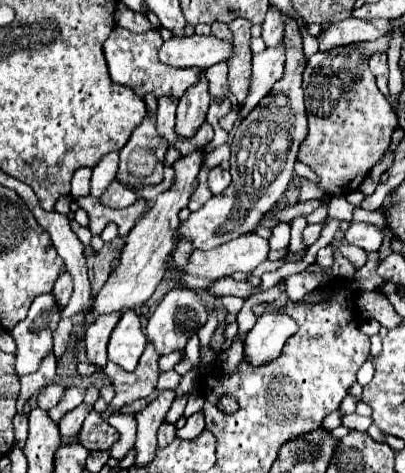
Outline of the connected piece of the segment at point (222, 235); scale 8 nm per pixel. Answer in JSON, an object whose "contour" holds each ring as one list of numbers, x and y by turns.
{"contour":[[283,16,283,18,285,18,285,38,283,40,287,42,285,76,271,88,271,92,235,128,235,136,233,136,233,144,231,144,231,170,229,170,233,176,231,186,227,186,227,190,223,190,221,194,213,196,201,210,191,212,189,220,183,222,179,228,179,238,183,234,187,234,187,238,195,238,195,248,199,248,199,250,211,250,233,238,243,236,245,232,251,232,261,222,265,212,277,204,277,200,285,194,287,186,293,180,297,150,299,150,299,144,307,136,307,114,305,114,303,90,301,90,305,54,301,50,303,46,301,46,301,36,297,32,297,24,287,16]]}

